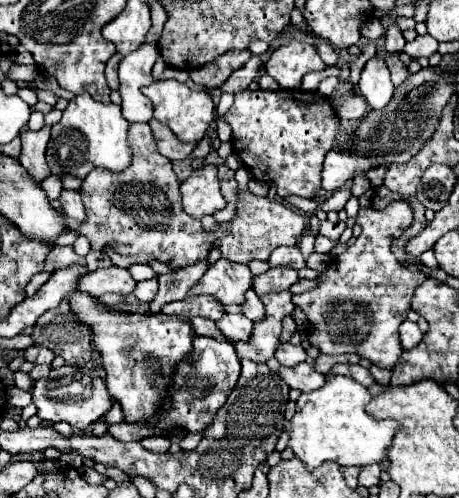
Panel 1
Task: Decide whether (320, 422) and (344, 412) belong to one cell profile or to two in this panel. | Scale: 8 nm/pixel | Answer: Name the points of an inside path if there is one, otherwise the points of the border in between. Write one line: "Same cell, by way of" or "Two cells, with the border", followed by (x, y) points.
Same cell, by way of (328, 420)

